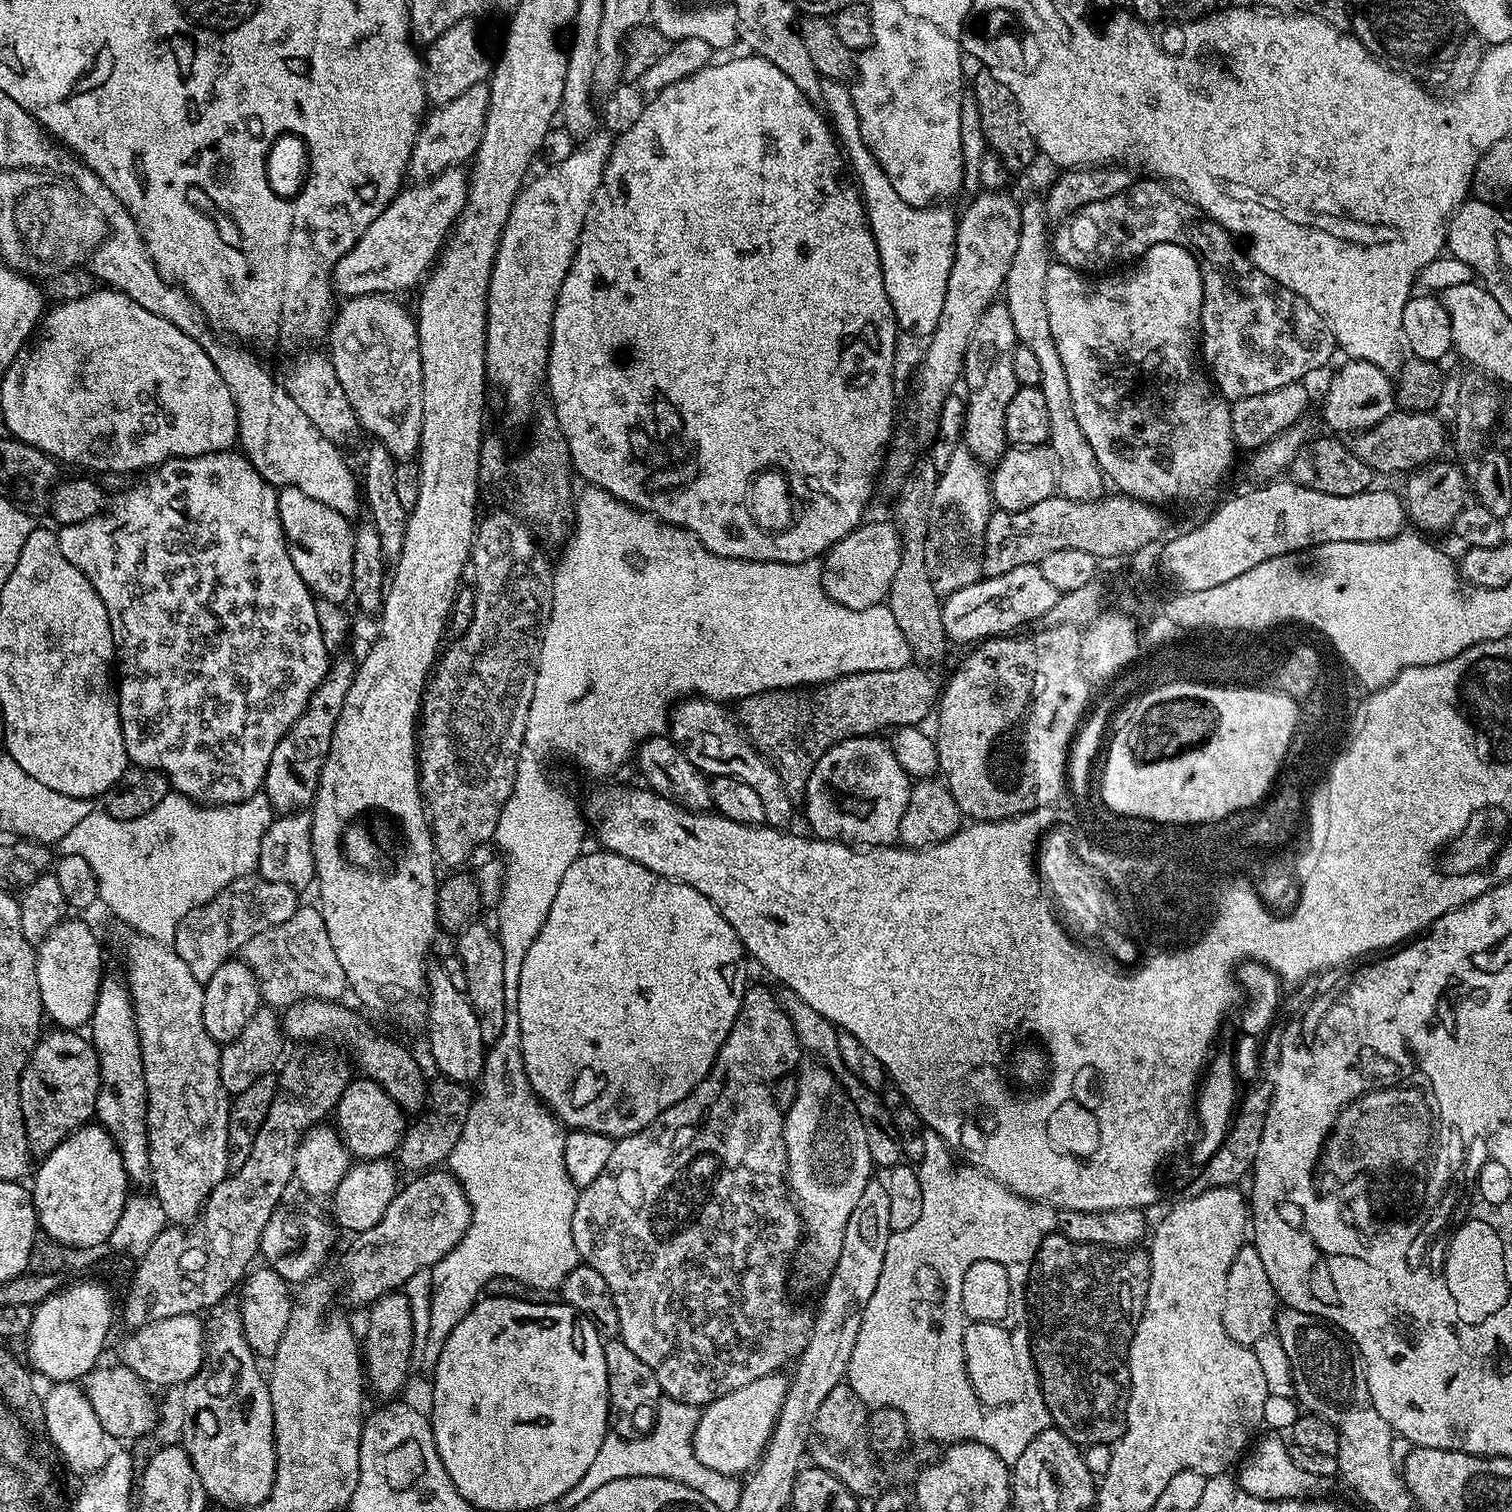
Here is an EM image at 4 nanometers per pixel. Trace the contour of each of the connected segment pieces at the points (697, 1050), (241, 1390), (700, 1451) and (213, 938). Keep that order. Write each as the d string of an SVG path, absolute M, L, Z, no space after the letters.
M607 850L595 851L585 851L572 863L570 870L566 870L562 886L558 886L558 894L554 894L550 914L546 914L546 922L542 922L538 938L534 938L530 950L526 950L522 974L518 978L518 1030L522 1062L530 1086L561 1125L572 1130L619 1138L650 1126L650 1122L657 1120L670 1106L682 1102L682 1098L696 1089L698 1082L707 1078L718 1050L726 1042L738 1018L738 1010L749 983L748 968L744 965L744 943L738 938L734 926L722 918L710 898L698 894L694 886L678 880L667 880L630 858L622 858Z
M217 1306L211 1309L210 1315L207 1317L206 1366L201 1368L187 1384L183 1385L184 1421L180 1424L180 1432L184 1435L182 1447L192 1460L194 1470L198 1474L198 1478L204 1487L205 1497L207 1497L211 1503L213 1500L214 1503L221 1504L224 1508L244 1508L244 1510L250 1510L254 1506L258 1506L268 1500L268 1495L274 1486L274 1478L276 1477L276 1439L272 1433L272 1399L268 1393L265 1373L262 1374L256 1369L256 1363L258 1363L257 1357L252 1353L250 1346L246 1342L246 1334L242 1330L242 1318L240 1317L239 1307L228 1307L229 1306Z
M784 1374L763 1376L754 1382L746 1382L746 1386L738 1386L738 1390L730 1390L730 1394L722 1394L722 1398L707 1405L693 1432L696 1460L710 1470L735 1478L741 1475L739 1472L747 1473L755 1468L776 1429L789 1383L789 1377Z
M258 874L243 876L230 886L223 888L210 902L190 910L182 922L178 922L176 931L176 953L190 966L190 974L205 982L214 977L214 972L223 963L233 959L254 934L262 934L262 930L270 930L270 926L278 926L278 922L286 922L290 914L298 907L297 889L286 886L286 882L270 882Z

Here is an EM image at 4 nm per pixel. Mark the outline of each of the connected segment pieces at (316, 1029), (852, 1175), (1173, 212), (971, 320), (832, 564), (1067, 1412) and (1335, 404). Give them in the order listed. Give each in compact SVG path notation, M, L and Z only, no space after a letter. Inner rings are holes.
M299 1000L296 1004L283 1009L282 1012L282 1031L289 1041L292 1040L329 1040L332 1044L341 1044L344 1048L352 1051L351 1063L360 1067L359 1075L366 1080L372 1080L382 1090L394 1098L394 1102L404 1111L405 1114L420 1114L425 1111L428 1102L429 1081L424 1081L424 1072L420 1069L420 1064L394 1040L387 1040L384 1036L372 1032L372 1028L355 1012L352 1008L347 1008L344 1002L334 1000Z
M812 1063L809 1068L799 1069L798 1098L794 1098L794 1106L784 1113L784 1141L788 1159L786 1184L798 1205L803 1232L790 1265L790 1288L793 1293L812 1292L815 1288L817 1291L828 1283L838 1262L838 1254L842 1254L846 1222L850 1222L850 1214L854 1214L854 1206L858 1206L862 1190L866 1190L868 1181L874 1176L870 1146L866 1146L866 1130L862 1130L862 1118L858 1118L858 1110L854 1110L848 1091L827 1068Z
M1137 179L1131 188L1110 198L1083 204L1067 222L1061 223L1057 227L1061 228L1054 232L1054 252L1060 255L1057 256L1059 263L1069 264L1071 268L1092 270L1088 268L1100 268L1115 260L1135 261L1138 254L1147 252L1153 244L1177 244L1187 248L1200 261L1204 301L1200 311L1198 344L1202 349L1202 360L1204 356L1207 375L1216 391L1229 402L1250 398L1250 394L1266 394L1266 390L1278 390L1278 386L1303 381L1303 376L1318 371L1338 352L1336 338L1328 329L1324 316L1318 314L1318 310L1314 310L1306 298L1262 274L1262 270L1258 270L1258 266L1254 266L1254 262L1250 262L1248 255L1238 247L1232 233L1203 215L1199 206L1193 204L1187 195L1173 190L1159 179L1144 179L1148 180Z
M984 190L975 197L976 201L969 206L963 213L962 211L958 216L958 223L956 226L956 253L952 259L952 269L950 270L950 278L948 279L948 285L946 286L946 302L942 302L942 318L938 318L938 326L932 332L930 339L927 341L928 349L924 352L924 361L920 364L920 373L916 376L916 424L920 428L925 428L928 434L935 433L937 427L937 420L940 416L940 408L943 406L943 402L947 399L949 393L956 388L955 384L961 379L964 371L964 355L968 349L968 342L972 338L972 331L974 326L978 322L978 318L982 316L985 309L989 304L993 303L1001 295L1004 279L1008 276L1010 270L1010 262L1014 262L1014 254L1018 251L1018 234L1020 233L1020 210L1021 205L1016 204L1016 200L1012 196L1007 196L1007 191L1004 190Z
M861 523L849 536L829 548L822 560L824 589L828 599L833 605L855 612L887 601L890 582L894 582L894 574L898 574L904 553L895 523L868 523Z
M1060 1231L1050 1233L1046 1238L1042 1238L1042 1246L1038 1246L1038 1254L1034 1258L1032 1263L1032 1269L1028 1275L1028 1287L1026 1289L1026 1295L1028 1298L1028 1327L1030 1329L1030 1343L1032 1346L1032 1361L1036 1367L1036 1372L1040 1376L1040 1389L1044 1395L1044 1401L1046 1402L1046 1410L1052 1415L1052 1424L1062 1434L1066 1434L1066 1438L1070 1438L1074 1443L1087 1446L1090 1444L1106 1444L1113 1445L1116 1441L1122 1438L1122 1434L1126 1430L1128 1423L1126 1422L1126 1410L1128 1409L1128 1394L1130 1391L1130 1385L1128 1383L1128 1350L1132 1345L1133 1334L1136 1332L1136 1323L1140 1321L1140 1315L1144 1313L1144 1300L1148 1296L1148 1283L1150 1282L1150 1266L1152 1265L1152 1257L1147 1251L1140 1251L1140 1248L1129 1249L1108 1249L1099 1248L1096 1244L1079 1244L1078 1242L1070 1242L1070 1238L1066 1238Z
M1348 358L1343 362L1345 364L1333 374L1332 381L1324 392L1324 420L1336 434L1364 432L1382 422L1382 418L1386 418L1391 412L1397 411L1394 380L1389 373L1364 360Z

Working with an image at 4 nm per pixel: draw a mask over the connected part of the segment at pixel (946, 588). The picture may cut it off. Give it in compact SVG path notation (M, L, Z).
M957 446L946 468L936 477L924 547L928 576L941 597L946 598L981 579L986 555L984 535L993 511L992 486L985 465L969 448Z

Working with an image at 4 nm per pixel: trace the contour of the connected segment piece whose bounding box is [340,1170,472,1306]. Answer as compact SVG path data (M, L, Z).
M447 1170L425 1171L411 1177L408 1185L401 1187L396 1196L386 1206L386 1214L370 1230L357 1232L351 1237L348 1249L344 1252L340 1264L344 1267L344 1280L348 1283L348 1296L354 1303L370 1306L375 1300L382 1299L388 1292L403 1289L414 1274L431 1270L431 1268L448 1254L462 1238L470 1222L468 1199L464 1185L456 1181L455 1176Z

